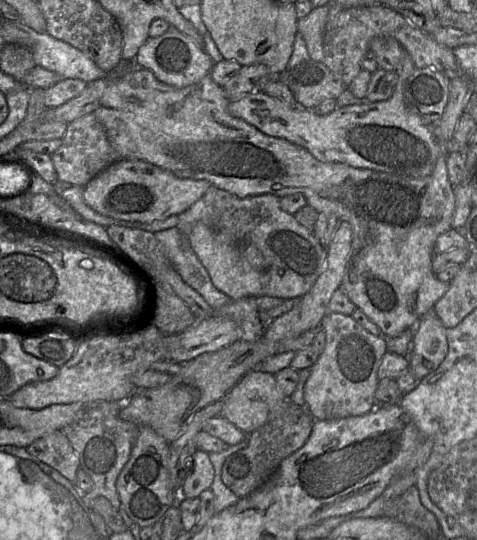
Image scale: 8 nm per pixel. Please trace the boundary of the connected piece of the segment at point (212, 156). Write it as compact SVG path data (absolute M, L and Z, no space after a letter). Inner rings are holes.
M140 69L109 82L101 96L100 106L94 111L93 115L103 125L111 146L121 160L146 161L163 170L170 171L179 178L208 181L211 185L239 198L262 194L273 194L282 198L287 195L302 193L307 200L307 204L313 207L318 213L335 214L339 221L349 222L352 228L351 258L347 264L345 275L339 288L349 297L356 307L361 309L380 328L385 338L397 337L404 330L416 326L421 317L433 309L435 303L449 289L449 282L443 282L437 279L436 274L432 270L435 242L440 234L451 229L455 210L455 195L447 171L448 154L441 155L431 174L423 178L413 178L371 169L355 168L344 163L322 162L316 159L307 149L285 139L265 135L247 122L233 117L228 112L229 103L230 100L227 98L224 89L212 80L210 74L203 77L197 83L184 88L176 88L159 81L151 71Z

